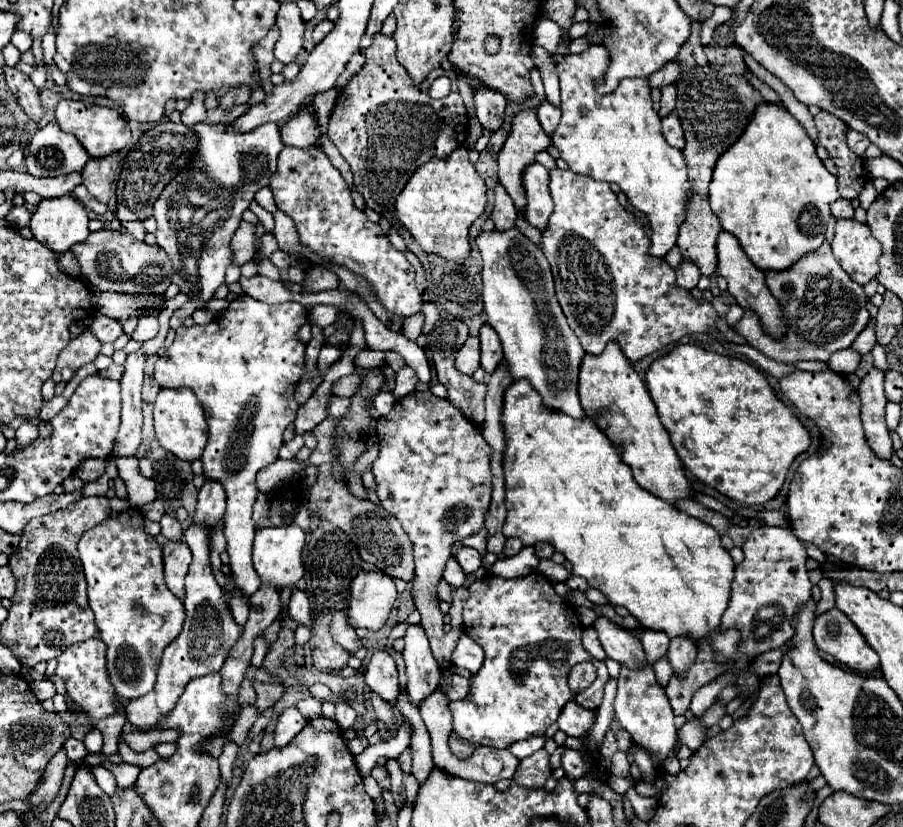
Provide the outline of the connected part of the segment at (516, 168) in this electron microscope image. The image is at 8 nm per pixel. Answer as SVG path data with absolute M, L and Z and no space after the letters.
M520 112L514 118L510 136L508 136L506 144L502 146L502 150L498 154L498 176L500 176L500 184L504 186L504 190L508 192L508 196L514 200L514 206L516 206L520 218L524 218L524 212L526 212L526 192L524 192L524 186L522 186L524 168L536 160L536 154L538 152L546 152L550 144L552 144L552 140L548 136L544 136L544 130L540 128L540 124L536 120L536 112Z

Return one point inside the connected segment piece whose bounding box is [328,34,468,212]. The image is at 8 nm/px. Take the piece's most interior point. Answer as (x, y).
(385, 127)

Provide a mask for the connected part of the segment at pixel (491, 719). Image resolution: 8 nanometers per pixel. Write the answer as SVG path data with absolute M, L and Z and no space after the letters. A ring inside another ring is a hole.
M540 572L510 580L482 576L468 592L470 596L464 602L464 634L484 648L486 660L472 678L470 694L460 702L450 702L454 732L462 740L510 748L518 740L544 734L570 700L592 710L600 706L604 686L610 680L606 664L584 650L582 624L576 610L554 592ZM586 660L596 666L598 676L586 690L576 694L568 688L568 672L574 664Z

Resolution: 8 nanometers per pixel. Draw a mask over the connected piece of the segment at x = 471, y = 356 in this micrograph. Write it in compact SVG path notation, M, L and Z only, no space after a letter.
M470 336L466 344L458 350L456 368L464 374L474 374L480 368L480 340L478 336Z

